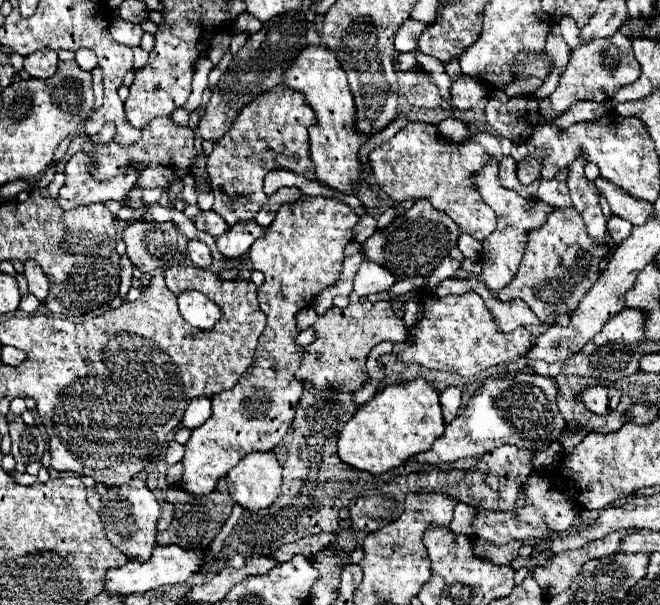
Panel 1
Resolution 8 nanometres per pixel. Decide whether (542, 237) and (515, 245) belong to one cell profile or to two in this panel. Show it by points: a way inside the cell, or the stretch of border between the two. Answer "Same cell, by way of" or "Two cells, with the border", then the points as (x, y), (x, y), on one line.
Two cells, with the border (495, 294), (501, 288), (505, 288), (507, 284), (510, 284), (511, 280), (514, 280), (525, 253), (528, 235), (533, 230), (543, 226), (552, 208)

